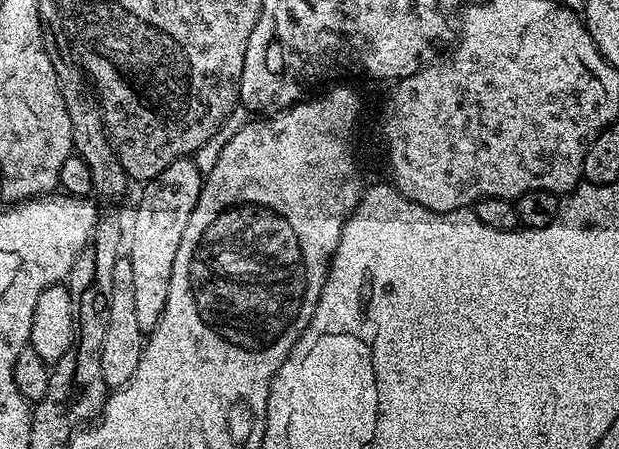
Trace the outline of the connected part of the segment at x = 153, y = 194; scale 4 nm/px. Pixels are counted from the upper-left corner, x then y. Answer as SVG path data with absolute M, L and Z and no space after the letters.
M193 157L181 158L160 176L141 187L142 195L138 198L138 207L134 210L134 223L128 226L128 257L132 264L132 280L134 282L134 299L136 299L136 321L144 332L156 328L160 316L164 312L164 304L168 304L168 280L172 280L172 263L176 260L176 251L180 249L180 240L184 236L184 227L188 225L188 216L192 216L192 208L196 208L196 200L200 200L200 192L204 175L198 171Z

